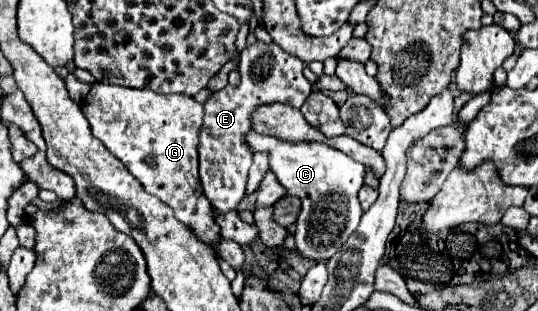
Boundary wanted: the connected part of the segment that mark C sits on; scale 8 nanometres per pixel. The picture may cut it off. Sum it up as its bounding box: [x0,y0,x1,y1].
[245,131,367,261]

